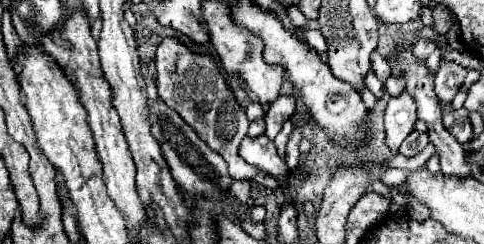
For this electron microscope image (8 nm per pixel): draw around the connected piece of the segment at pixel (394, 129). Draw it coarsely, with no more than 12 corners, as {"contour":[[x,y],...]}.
{"contour":[[409,93],[389,99],[387,145],[397,153],[417,121]]}

